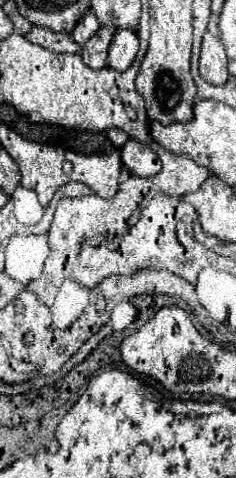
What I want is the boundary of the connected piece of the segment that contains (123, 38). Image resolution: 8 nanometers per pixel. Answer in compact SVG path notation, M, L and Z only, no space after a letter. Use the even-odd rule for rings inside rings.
M116 29L110 51L108 65L116 71L126 71L138 53L138 37L130 29Z

